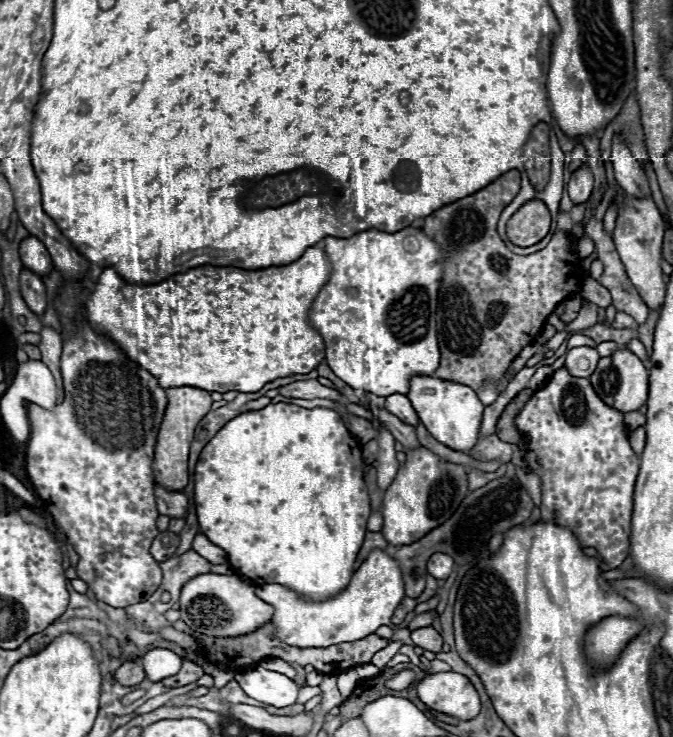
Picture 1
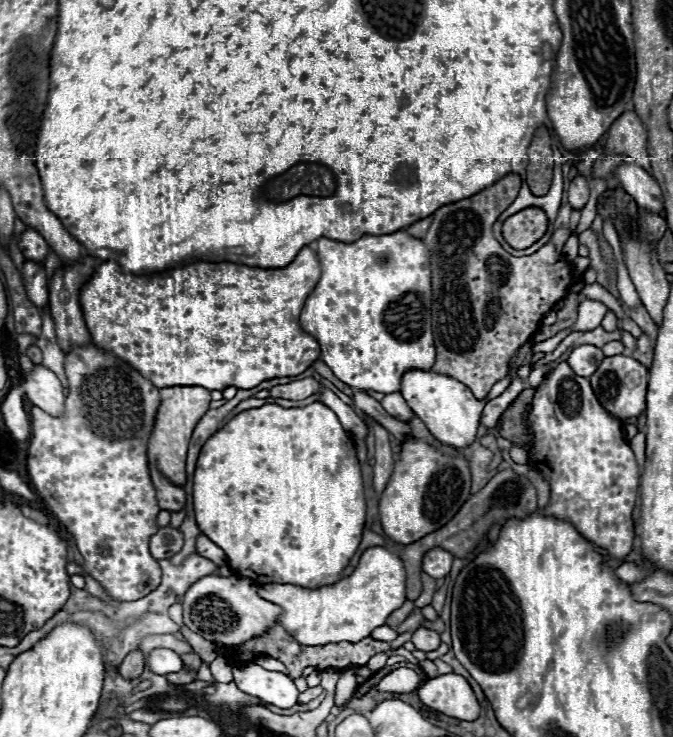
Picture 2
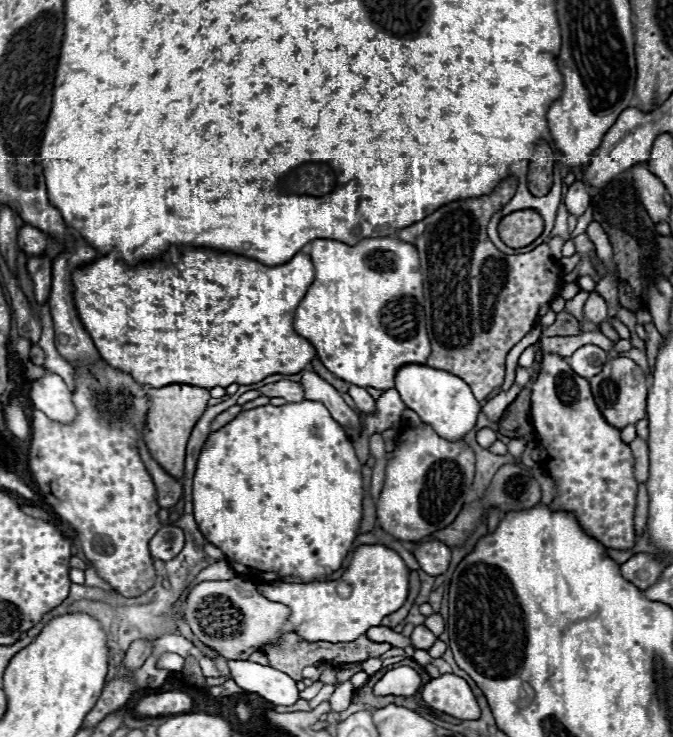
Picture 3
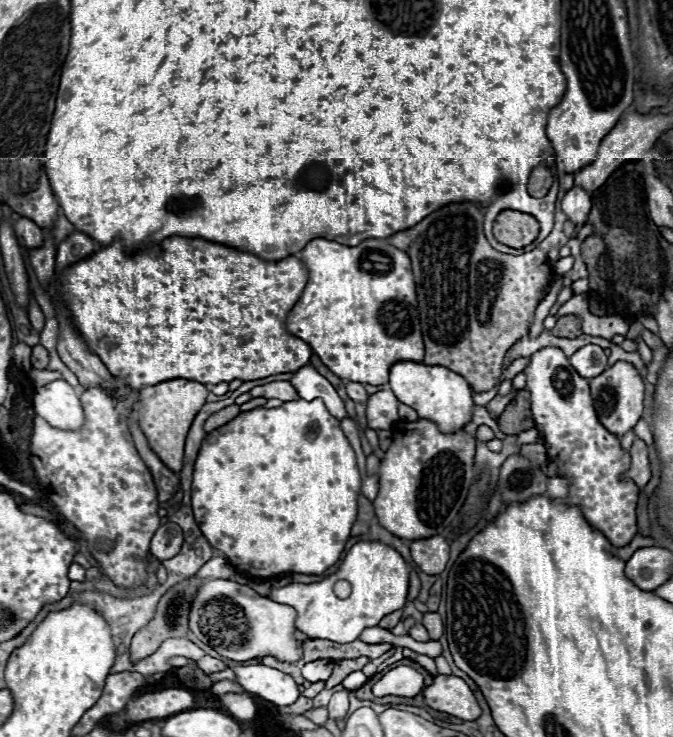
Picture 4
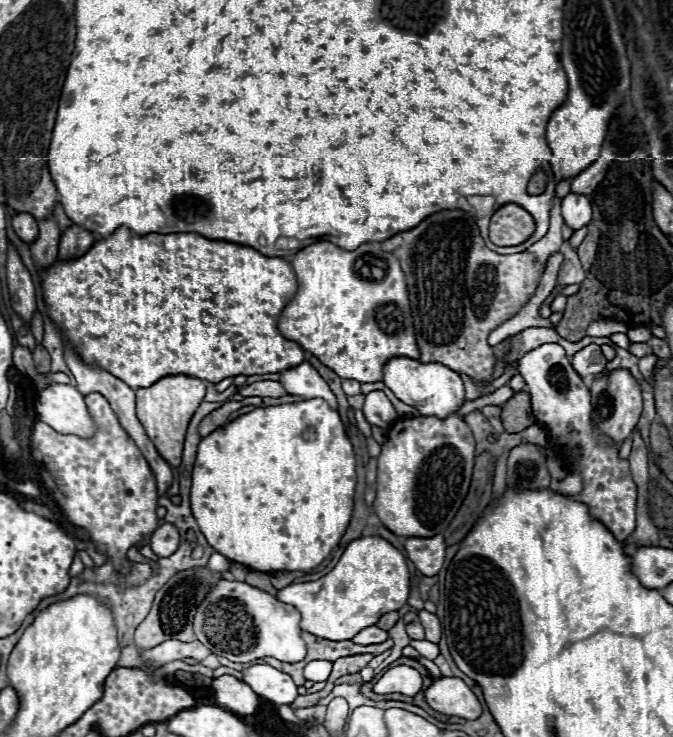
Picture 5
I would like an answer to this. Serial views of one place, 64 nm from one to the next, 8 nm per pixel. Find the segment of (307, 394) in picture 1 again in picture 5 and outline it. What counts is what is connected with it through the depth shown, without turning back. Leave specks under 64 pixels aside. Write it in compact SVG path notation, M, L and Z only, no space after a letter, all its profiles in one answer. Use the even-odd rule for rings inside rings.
M262 380L262 382L254 382L254 384L248 384L244 388L240 388L240 394L244 398L248 396L260 396L260 398L280 398L286 394L286 390L280 386L280 382L274 382L274 380Z

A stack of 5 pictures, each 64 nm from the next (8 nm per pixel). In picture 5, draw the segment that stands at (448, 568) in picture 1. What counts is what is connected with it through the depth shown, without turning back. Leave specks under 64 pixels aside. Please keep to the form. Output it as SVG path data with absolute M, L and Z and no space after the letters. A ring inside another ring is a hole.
M440 534L432 538L408 538L404 548L420 574L434 576L440 572L446 554L446 544Z

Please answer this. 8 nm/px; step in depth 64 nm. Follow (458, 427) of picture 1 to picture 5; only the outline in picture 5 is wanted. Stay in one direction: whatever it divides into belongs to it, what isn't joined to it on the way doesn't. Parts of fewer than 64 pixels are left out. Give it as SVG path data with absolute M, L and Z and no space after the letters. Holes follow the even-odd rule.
M404 356L390 358L384 368L382 368L382 380L384 384L394 392L398 400L402 400L408 406L418 408L422 416L436 416L436 418L446 418L448 414L456 414L458 406L466 400L464 398L464 384L458 376L458 372L440 366L436 362L420 362Z

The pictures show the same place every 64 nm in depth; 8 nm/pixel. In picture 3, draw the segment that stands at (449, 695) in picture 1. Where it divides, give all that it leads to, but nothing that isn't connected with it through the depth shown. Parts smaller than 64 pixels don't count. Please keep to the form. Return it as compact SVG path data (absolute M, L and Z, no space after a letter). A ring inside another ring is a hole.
M442 674L430 680L422 688L422 700L430 708L436 708L460 720L480 718L480 708L468 682L454 674Z

